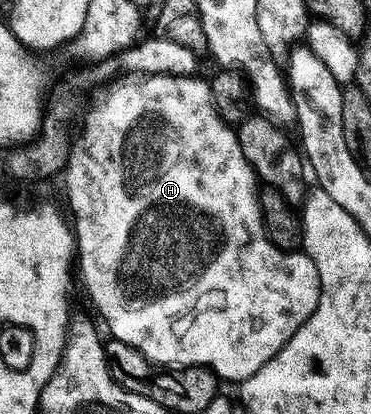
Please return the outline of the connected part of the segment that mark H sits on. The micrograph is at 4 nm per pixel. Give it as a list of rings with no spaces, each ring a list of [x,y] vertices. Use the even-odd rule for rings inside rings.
[[[124,73],[122,76],[115,78],[103,91],[105,91],[103,99],[100,102],[93,103],[88,108],[87,115],[83,118],[83,138],[75,138],[70,143],[67,165],[61,173],[63,186],[67,189],[67,202],[71,205],[72,215],[70,214],[70,217],[73,219],[78,277],[79,274],[83,277],[83,286],[87,289],[87,294],[91,297],[92,304],[99,309],[99,314],[103,317],[103,322],[107,325],[108,332],[112,334],[110,337],[114,341],[125,344],[130,350],[135,351],[142,361],[144,358],[145,361],[152,362],[155,366],[168,366],[171,372],[178,372],[190,366],[199,366],[210,370],[216,379],[223,381],[224,378],[227,382],[242,384],[249,376],[253,376],[253,372],[257,372],[269,360],[273,360],[273,356],[277,356],[277,352],[281,352],[283,345],[291,339],[293,332],[297,332],[297,328],[301,328],[301,324],[305,324],[305,320],[309,320],[309,316],[313,316],[313,312],[317,308],[319,289],[321,288],[321,280],[317,276],[317,268],[313,264],[313,260],[309,260],[307,254],[281,250],[279,247],[273,245],[270,238],[267,237],[267,228],[263,225],[263,211],[259,208],[255,171],[251,169],[250,164],[245,160],[245,152],[241,152],[238,133],[220,117],[219,109],[216,108],[215,101],[211,98],[210,85],[206,81],[202,82],[199,76],[179,77],[169,74]]]

